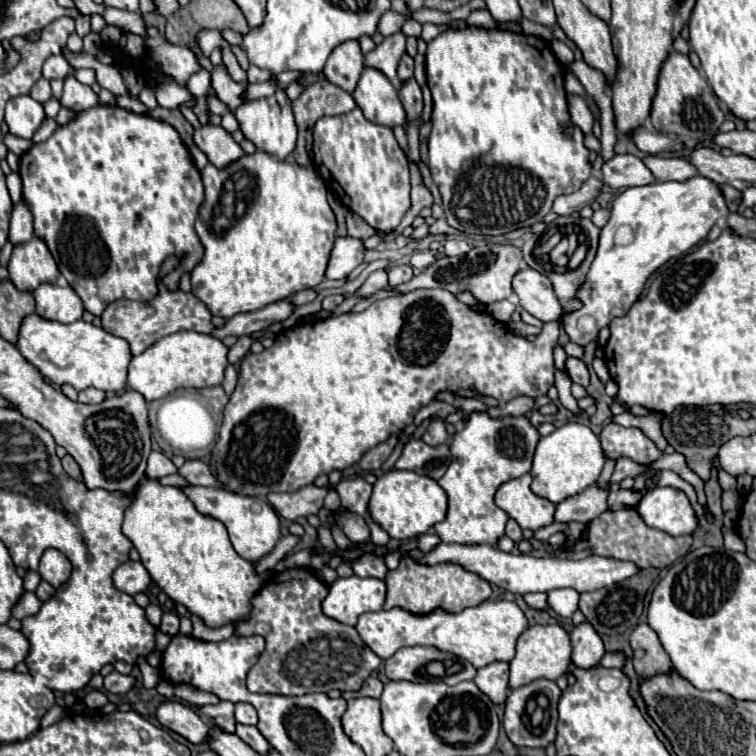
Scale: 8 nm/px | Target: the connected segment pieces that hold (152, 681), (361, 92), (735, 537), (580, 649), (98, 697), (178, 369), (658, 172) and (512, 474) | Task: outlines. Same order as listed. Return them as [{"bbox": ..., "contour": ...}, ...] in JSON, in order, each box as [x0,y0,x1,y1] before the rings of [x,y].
[{"bbox":[137,657,161,689],"contour":[[[139,657],[137,660],[137,666],[142,673],[143,685],[147,689],[156,687],[161,680],[161,672],[157,667],[152,667],[148,664],[146,657]]]},{"bbox":[351,67,407,129],"contour":[[[367,67],[351,95],[361,107],[363,115],[371,119],[371,123],[379,123],[391,129],[397,125],[407,125],[407,115],[399,95],[381,71]]]},{"bbox":[722,526,746,553],"contour":[[[724,526],[722,528],[722,532],[724,536],[725,549],[741,553],[746,552],[745,544],[743,543],[743,541],[741,540],[735,529]]]},{"bbox":[571,623,605,669],"contour":[[[581,623],[571,631],[571,647],[573,647],[571,661],[575,667],[581,669],[589,669],[597,665],[605,655],[603,641],[589,623]]]},{"bbox":[83,691,107,709],"contour":[[[89,691],[89,693],[83,697],[83,703],[85,703],[89,709],[99,709],[99,707],[107,705],[107,697],[105,697],[101,691]]]},{"bbox":[127,331,227,403],"contour":[[[179,331],[155,341],[141,355],[135,355],[131,359],[127,387],[131,391],[139,391],[149,403],[181,387],[201,389],[221,385],[227,365],[227,347],[219,339],[197,331]]]},{"bbox":[643,155,699,181],"contour":[[[647,155],[647,157],[643,157],[643,163],[655,175],[657,181],[685,181],[685,179],[699,175],[687,159]]]},{"bbox":[435,411,539,543],"contour":[[[473,411],[467,415],[463,429],[451,437],[451,465],[437,481],[449,497],[447,517],[435,523],[435,533],[443,543],[497,543],[505,533],[509,517],[495,505],[493,495],[505,481],[529,473],[539,439],[537,427],[533,427],[525,415],[503,419],[493,419],[487,411]]]}]

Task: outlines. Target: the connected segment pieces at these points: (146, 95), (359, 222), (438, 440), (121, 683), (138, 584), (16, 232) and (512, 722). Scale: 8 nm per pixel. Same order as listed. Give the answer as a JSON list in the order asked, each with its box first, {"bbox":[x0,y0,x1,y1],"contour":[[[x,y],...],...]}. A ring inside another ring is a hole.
[{"bbox":[138,87,158,110],"contour":[[[145,87],[138,95],[139,100],[147,107],[148,110],[152,110],[158,106],[155,91],[153,88]]]},{"bbox":[347,213,373,239],"contour":[[[353,213],[347,215],[347,229],[349,229],[349,235],[357,239],[365,239],[373,235],[373,229],[361,217],[355,217]]]},{"bbox":[423,419,449,445],"contour":[[[441,419],[431,421],[425,435],[423,435],[423,441],[427,445],[441,445],[441,443],[447,443],[447,439],[449,439],[449,433],[447,433],[445,423]]]},{"bbox":[105,671,135,695],"contour":[[[111,671],[107,677],[105,677],[105,689],[109,693],[115,693],[115,695],[121,695],[121,693],[129,693],[131,689],[135,687],[135,679],[131,675],[121,675],[117,671]]]},{"bbox":[113,561,151,595],"contour":[[[127,561],[113,571],[113,585],[129,595],[137,595],[147,589],[151,577],[141,561]]]},{"bbox":[9,201,33,245],"contour":[[[19,201],[13,205],[13,215],[11,215],[11,229],[9,229],[9,241],[15,245],[25,243],[33,237],[33,215],[27,207],[25,201]]]},{"bbox":[503,679,561,747],"contour":[[[537,679],[531,681],[523,687],[511,689],[505,701],[505,715],[503,715],[503,727],[507,731],[507,737],[515,745],[525,745],[525,747],[547,747],[549,743],[555,741],[555,723],[557,723],[557,703],[559,703],[561,689],[555,681],[549,679]],[[545,693],[549,699],[549,707],[543,709],[537,705],[537,695]]]}]

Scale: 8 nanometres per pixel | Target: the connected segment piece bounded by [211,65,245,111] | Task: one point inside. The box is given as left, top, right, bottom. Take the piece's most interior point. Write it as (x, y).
(228, 91)

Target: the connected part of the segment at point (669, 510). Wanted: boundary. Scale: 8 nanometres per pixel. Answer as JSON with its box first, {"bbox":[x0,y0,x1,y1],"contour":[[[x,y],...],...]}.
{"bbox":[637,487,699,537],"contour":[[[653,487],[643,495],[637,511],[649,527],[665,531],[673,537],[693,535],[699,527],[699,517],[681,489]]]}

